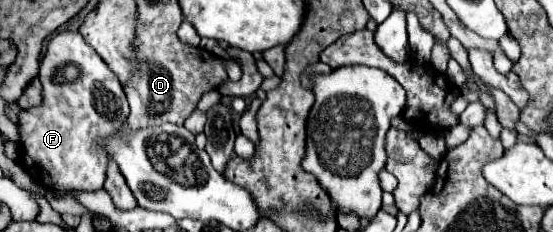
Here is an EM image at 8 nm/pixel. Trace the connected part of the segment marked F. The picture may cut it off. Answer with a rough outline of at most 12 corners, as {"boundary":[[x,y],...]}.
{"boundary":[[79,32],[41,60],[43,106],[19,112],[21,164],[101,190],[93,148],[127,120],[117,76]]}

